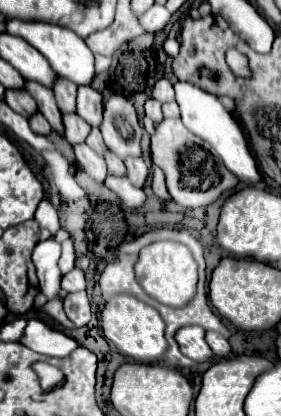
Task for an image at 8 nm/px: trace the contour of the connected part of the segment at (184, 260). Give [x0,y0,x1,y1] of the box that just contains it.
[136,241,198,305]

